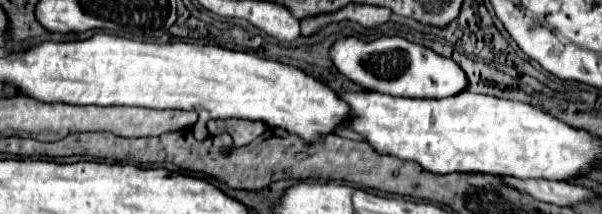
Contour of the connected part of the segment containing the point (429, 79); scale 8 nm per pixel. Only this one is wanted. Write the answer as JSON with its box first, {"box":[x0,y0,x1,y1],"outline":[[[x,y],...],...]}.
{"box":[330,36,468,98],"outline":[[[382,36],[374,42],[342,38],[332,46],[330,58],[336,68],[352,82],[360,84],[366,90],[376,90],[390,96],[446,98],[456,96],[456,92],[464,92],[468,88],[468,76],[460,66],[454,64],[454,60],[448,60],[400,36]]]}

